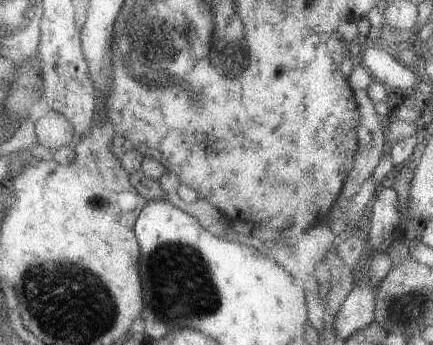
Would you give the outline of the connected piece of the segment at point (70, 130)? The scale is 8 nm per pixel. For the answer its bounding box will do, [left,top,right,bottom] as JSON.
[34,109,76,152]

